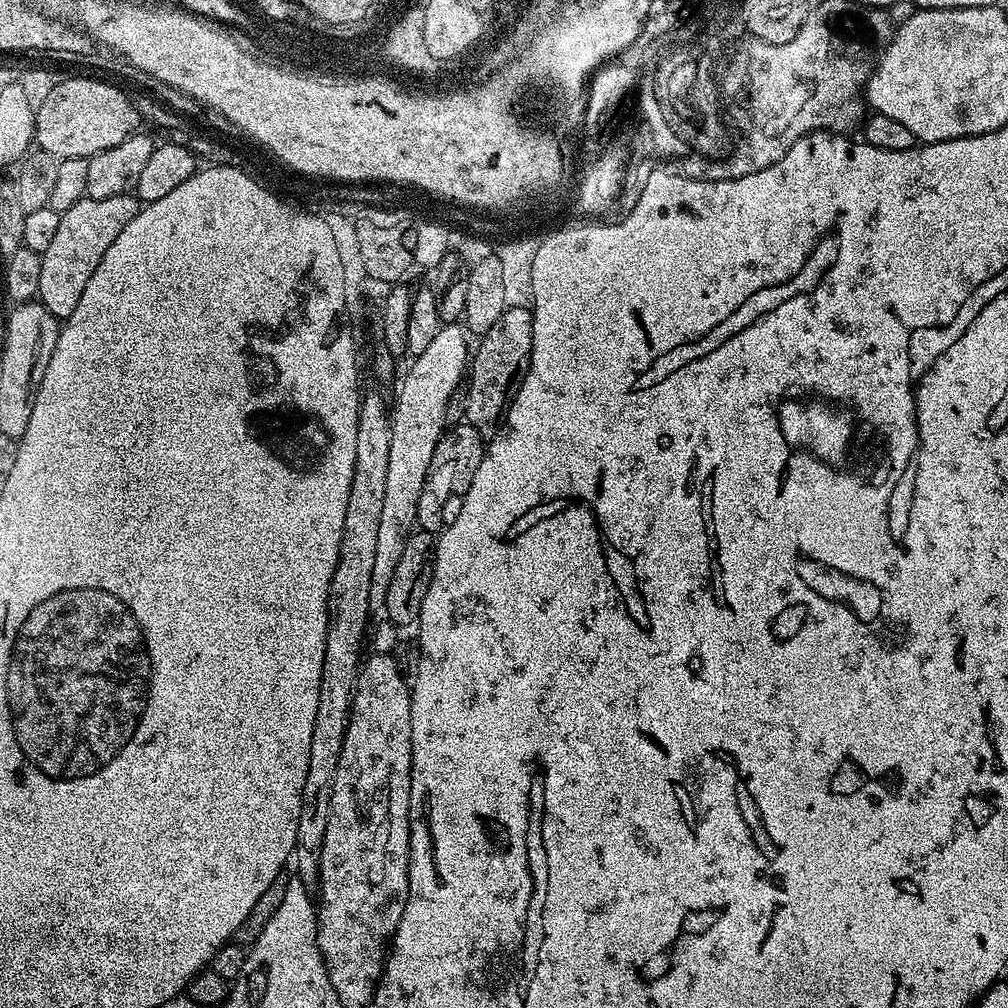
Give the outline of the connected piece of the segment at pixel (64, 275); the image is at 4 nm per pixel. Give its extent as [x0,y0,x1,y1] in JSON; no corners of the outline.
[38,192,141,322]

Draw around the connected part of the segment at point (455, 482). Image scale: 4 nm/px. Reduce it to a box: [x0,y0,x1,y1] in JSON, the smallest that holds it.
[416,422,485,534]

